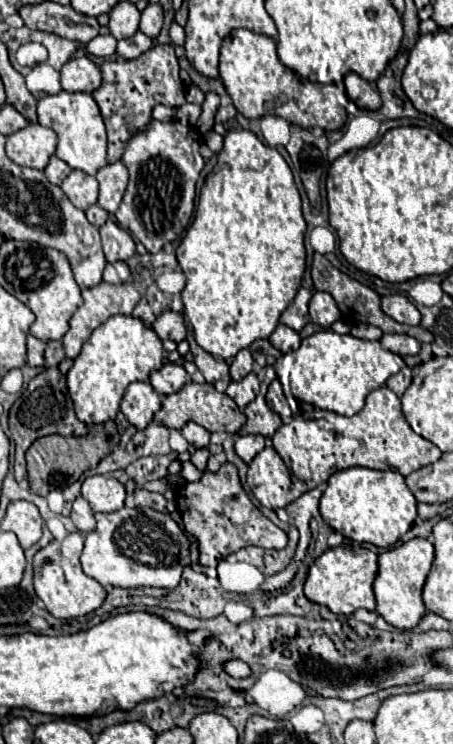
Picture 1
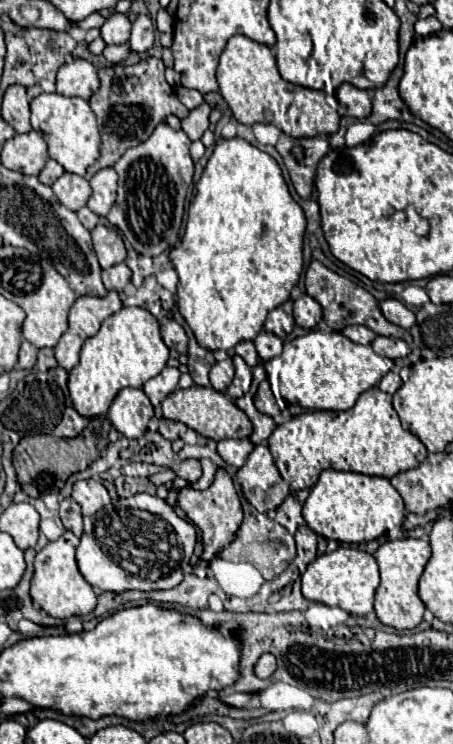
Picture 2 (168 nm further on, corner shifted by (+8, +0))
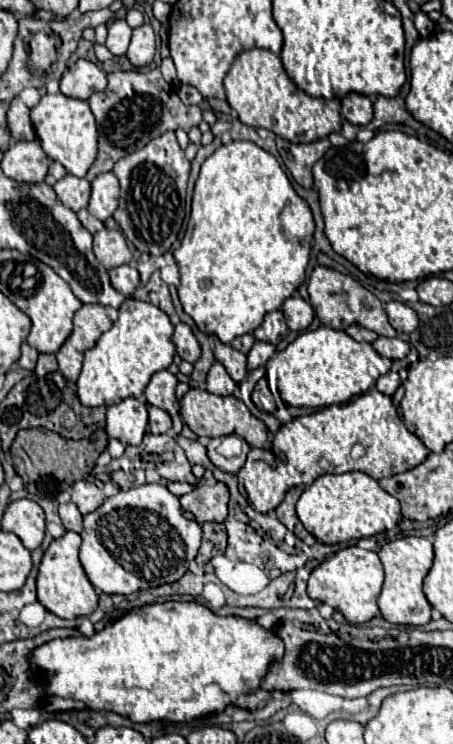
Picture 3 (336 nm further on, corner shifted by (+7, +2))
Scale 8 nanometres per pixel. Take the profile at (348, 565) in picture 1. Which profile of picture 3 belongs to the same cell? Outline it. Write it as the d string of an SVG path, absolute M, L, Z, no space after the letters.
M348 546L334 552L312 570L308 578L308 596L312 600L330 604L338 612L342 612L352 624L364 624L366 620L378 616L376 598L382 590L382 582L384 572L378 554L372 550L362 550L358 546Z

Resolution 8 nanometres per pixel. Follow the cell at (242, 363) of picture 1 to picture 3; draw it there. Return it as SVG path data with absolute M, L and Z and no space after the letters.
M214 362L210 372L208 372L208 380L206 380L206 390L212 392L212 394L232 394L236 388L234 380L228 376L226 368L220 364L220 362Z

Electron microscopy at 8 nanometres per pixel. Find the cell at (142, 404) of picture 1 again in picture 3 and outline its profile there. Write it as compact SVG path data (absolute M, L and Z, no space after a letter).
M126 398L108 406L106 432L110 438L118 438L122 444L138 446L146 434L148 408L138 398Z

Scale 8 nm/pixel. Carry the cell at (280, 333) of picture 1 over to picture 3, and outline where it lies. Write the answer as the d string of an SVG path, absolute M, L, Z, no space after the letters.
M256 340L254 346L252 346L252 350L248 352L248 368L254 370L254 368L258 368L258 366L264 366L274 354L276 354L276 346L274 346L274 344Z

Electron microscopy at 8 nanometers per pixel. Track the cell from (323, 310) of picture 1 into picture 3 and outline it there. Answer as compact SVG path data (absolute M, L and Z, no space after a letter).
M290 296L284 306L284 316L286 316L286 324L290 330L306 330L312 320L314 320L314 308L310 302L306 302L304 298L300 296Z

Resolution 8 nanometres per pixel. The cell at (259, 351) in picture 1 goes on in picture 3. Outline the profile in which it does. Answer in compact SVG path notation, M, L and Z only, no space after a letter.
M244 334L244 336L238 336L238 338L232 342L232 348L240 350L242 354L248 354L250 348L252 348L252 344L254 344L254 336L252 336L252 334Z

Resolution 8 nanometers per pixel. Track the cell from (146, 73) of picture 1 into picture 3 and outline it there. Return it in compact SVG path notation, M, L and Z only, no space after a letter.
M160 68L152 70L118 70L108 74L106 90L88 98L92 114L98 122L98 158L86 174L86 180L94 180L102 172L110 172L112 166L126 154L144 148L152 138L162 136L168 130L190 130L200 124L202 110L198 106L186 106L168 82L164 82Z

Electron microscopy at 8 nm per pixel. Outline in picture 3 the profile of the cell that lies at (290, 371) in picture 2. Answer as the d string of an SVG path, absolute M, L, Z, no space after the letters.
M320 326L300 334L286 346L286 350L278 352L267 362L267 380L259 380L251 398L257 408L267 413L275 411L275 417L286 423L300 416L296 412L300 408L316 409L318 406L348 402L374 386L388 370L390 364L372 348L372 344L356 342L344 330Z

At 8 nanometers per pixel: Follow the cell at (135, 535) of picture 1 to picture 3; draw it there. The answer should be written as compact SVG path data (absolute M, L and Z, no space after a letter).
M144 484L126 492L120 490L116 496L106 498L98 510L86 514L84 530L80 536L80 564L92 586L104 594L132 594L180 580L186 574L188 564L198 554L202 528L198 526L198 522L182 516L178 496L174 496L166 486Z

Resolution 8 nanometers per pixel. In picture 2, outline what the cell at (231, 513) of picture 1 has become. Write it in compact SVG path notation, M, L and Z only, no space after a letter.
M223 468L217 470L215 480L207 490L203 492L201 490L181 490L177 496L177 504L187 512L189 520L195 522L195 526L199 526L203 532L203 544L205 544L203 560L211 560L219 550L223 550L229 544L229 540L233 540L233 532L237 532L241 524L241 516L243 516L241 502L233 488L231 476Z

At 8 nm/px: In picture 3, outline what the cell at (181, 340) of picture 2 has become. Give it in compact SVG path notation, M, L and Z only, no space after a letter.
M176 324L174 328L174 334L172 334L172 342L176 346L176 352L182 356L182 360L188 360L188 362L196 362L198 356L200 356L200 344L198 340L194 338L192 330L188 324Z

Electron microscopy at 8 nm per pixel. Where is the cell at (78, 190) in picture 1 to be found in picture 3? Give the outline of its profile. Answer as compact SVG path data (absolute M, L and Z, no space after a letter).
M66 174L62 180L54 184L54 190L62 204L74 212L88 206L90 200L90 182L86 178L78 178L72 174Z

